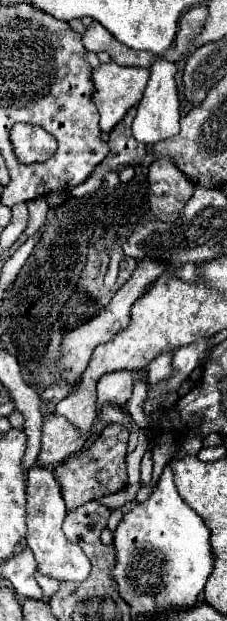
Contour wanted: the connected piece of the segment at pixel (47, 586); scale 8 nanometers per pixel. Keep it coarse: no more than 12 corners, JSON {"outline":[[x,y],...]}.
{"outline":[[34,573],[42,593],[52,597],[58,589],[58,581]]}

